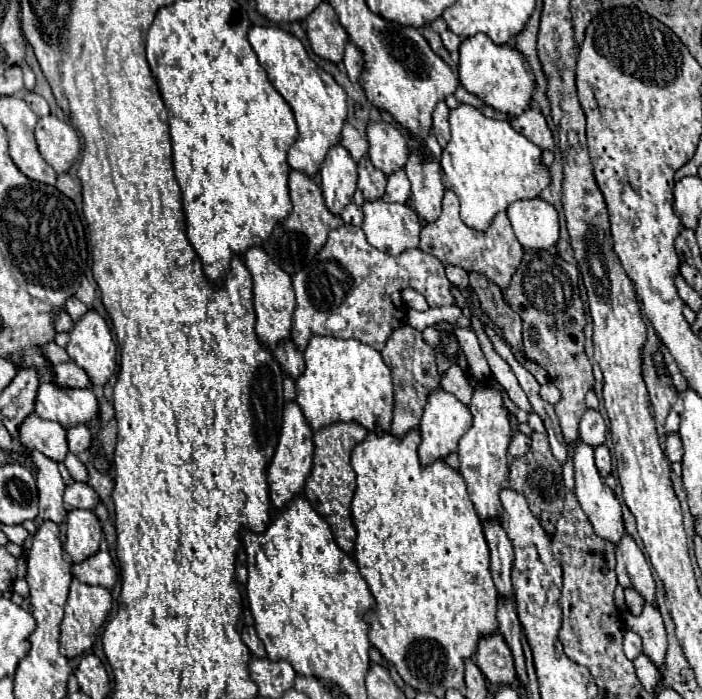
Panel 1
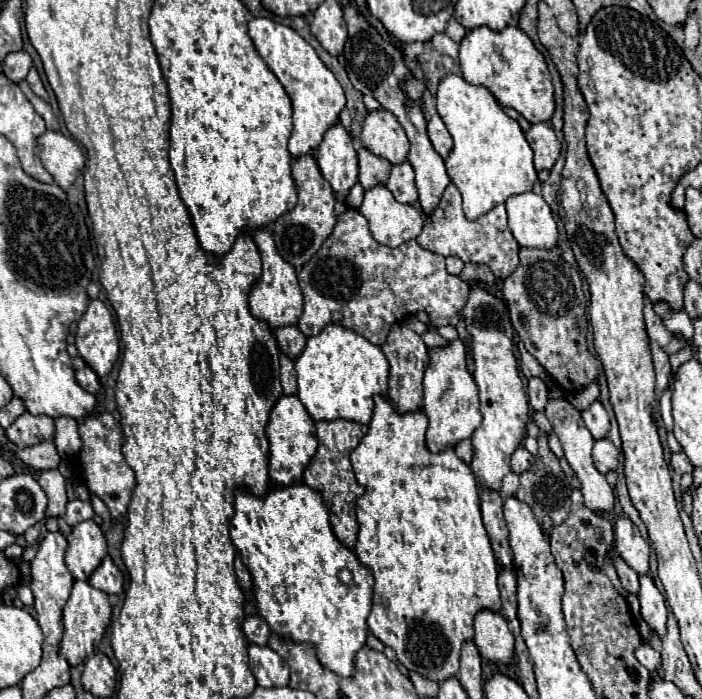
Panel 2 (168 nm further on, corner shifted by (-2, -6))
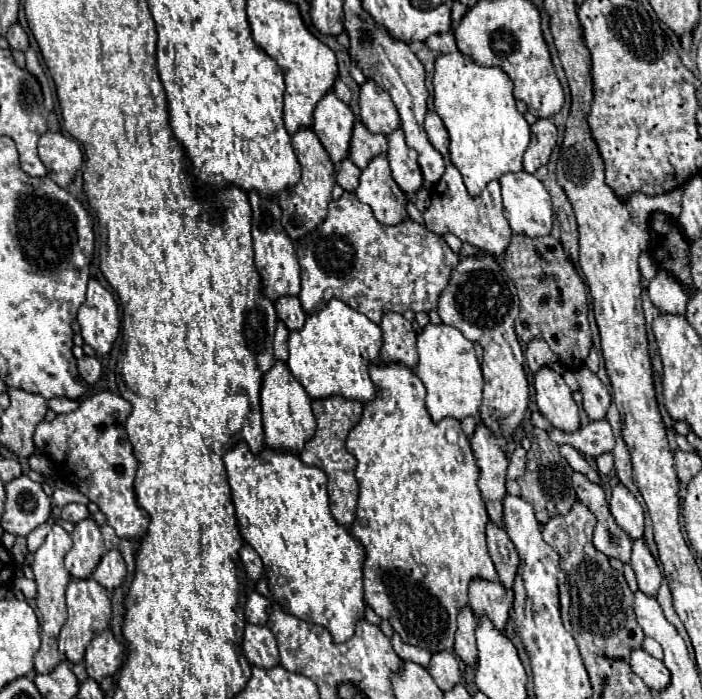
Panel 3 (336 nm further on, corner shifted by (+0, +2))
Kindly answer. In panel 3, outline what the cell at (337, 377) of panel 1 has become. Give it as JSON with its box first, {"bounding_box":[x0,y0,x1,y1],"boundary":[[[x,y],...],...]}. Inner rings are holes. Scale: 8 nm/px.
{"bounding_box":[287,298,381,402],"boundary":[[[333,298],[327,306],[307,316],[301,330],[289,332],[289,360],[287,366],[299,384],[307,390],[309,398],[327,398],[341,394],[359,402],[375,398],[375,384],[369,378],[369,362],[379,362],[381,330],[365,314],[353,310],[345,302]]]}

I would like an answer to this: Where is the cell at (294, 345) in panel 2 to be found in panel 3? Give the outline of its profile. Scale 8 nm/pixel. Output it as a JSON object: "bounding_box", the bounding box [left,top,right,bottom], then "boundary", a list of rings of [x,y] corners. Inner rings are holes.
{"bounding_box":[275,296,307,330],"boundary":[[[281,296],[275,300],[277,316],[287,324],[289,330],[301,330],[303,322],[307,318],[305,310],[301,308],[301,302],[297,296]]]}

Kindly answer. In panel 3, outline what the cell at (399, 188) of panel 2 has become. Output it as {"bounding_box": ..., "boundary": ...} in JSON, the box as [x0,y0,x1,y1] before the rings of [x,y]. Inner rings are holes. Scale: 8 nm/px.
{"bounding_box":[389,130,423,194],"boundary":[[[393,130],[389,136],[389,164],[393,170],[393,180],[405,194],[415,194],[423,186],[423,172],[417,162],[417,152],[407,146],[403,130]]]}

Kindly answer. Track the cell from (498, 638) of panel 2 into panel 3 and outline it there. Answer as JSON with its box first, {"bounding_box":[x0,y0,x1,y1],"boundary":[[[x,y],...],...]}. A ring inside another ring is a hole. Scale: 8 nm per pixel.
{"bounding_box":[469,578,509,630],"boundary":[[[473,578],[469,584],[469,606],[477,616],[487,614],[499,630],[505,628],[509,620],[509,604],[505,598],[505,588],[499,582],[485,578]]]}

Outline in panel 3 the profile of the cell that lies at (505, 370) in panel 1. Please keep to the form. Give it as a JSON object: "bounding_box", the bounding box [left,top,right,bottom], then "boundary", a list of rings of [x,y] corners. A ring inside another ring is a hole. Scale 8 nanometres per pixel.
{"bounding_box":[549,420,615,458],"boundary":[[[597,420],[597,422],[589,422],[587,426],[575,430],[575,432],[563,432],[553,428],[549,432],[551,440],[557,444],[571,444],[573,448],[577,448],[581,454],[597,458],[603,452],[611,452],[615,446],[615,438],[613,438],[613,430],[609,426],[607,420]]]}

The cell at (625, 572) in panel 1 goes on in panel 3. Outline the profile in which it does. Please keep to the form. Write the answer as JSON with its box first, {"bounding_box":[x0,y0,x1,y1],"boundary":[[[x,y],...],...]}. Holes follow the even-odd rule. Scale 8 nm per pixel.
{"bounding_box":[609,484,643,540],"boundary":[[[623,484],[613,486],[611,500],[609,500],[611,514],[615,516],[617,524],[635,540],[643,536],[643,508],[637,502],[635,494],[629,492]]]}

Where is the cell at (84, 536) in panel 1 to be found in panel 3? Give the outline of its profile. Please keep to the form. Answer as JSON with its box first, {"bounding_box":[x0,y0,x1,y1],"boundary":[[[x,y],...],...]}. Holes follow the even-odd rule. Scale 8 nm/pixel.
{"bounding_box":[65,518,105,578],"boundary":[[[85,518],[75,524],[71,538],[73,546],[65,556],[65,568],[71,572],[73,578],[91,578],[101,556],[105,554],[101,530],[93,522],[93,518]]]}

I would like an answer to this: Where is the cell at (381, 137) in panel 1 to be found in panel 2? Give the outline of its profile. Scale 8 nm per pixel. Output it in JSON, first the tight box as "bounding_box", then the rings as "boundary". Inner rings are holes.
{"bounding_box":[361,110,409,164],"boundary":[[[387,110],[367,114],[361,142],[369,152],[389,160],[391,164],[405,162],[409,154],[409,142],[405,132],[397,118],[393,118],[393,114],[389,114]]]}

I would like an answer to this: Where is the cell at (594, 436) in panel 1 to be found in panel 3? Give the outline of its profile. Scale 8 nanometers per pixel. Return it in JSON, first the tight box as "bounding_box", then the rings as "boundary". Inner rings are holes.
{"bounding_box":[575,366,611,420],"boundary":[[[581,366],[575,372],[575,378],[577,378],[579,386],[581,386],[583,408],[585,408],[587,416],[589,416],[589,420],[603,420],[605,414],[607,414],[607,408],[611,404],[611,396],[607,392],[605,384],[587,366]]]}

